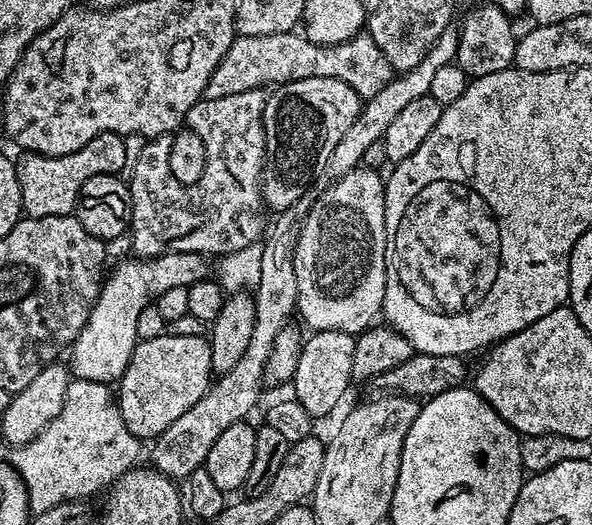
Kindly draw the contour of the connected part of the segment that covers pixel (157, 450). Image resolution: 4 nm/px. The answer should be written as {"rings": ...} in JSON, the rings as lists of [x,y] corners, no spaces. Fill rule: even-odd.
{"rings":[[[303,196],[294,206],[279,209],[277,220],[271,221],[262,243],[262,268],[254,289],[256,313],[254,314],[254,335],[246,346],[246,354],[228,372],[221,372],[213,379],[207,394],[198,398],[182,418],[178,418],[161,436],[156,437],[152,448],[151,467],[164,476],[187,478],[191,472],[204,467],[206,454],[214,446],[217,438],[229,426],[241,423],[252,412],[252,407],[260,400],[260,387],[266,384],[268,359],[281,330],[289,327],[288,320],[298,308],[298,277],[294,274],[294,250],[296,239],[308,211],[312,209],[313,197]]]}

